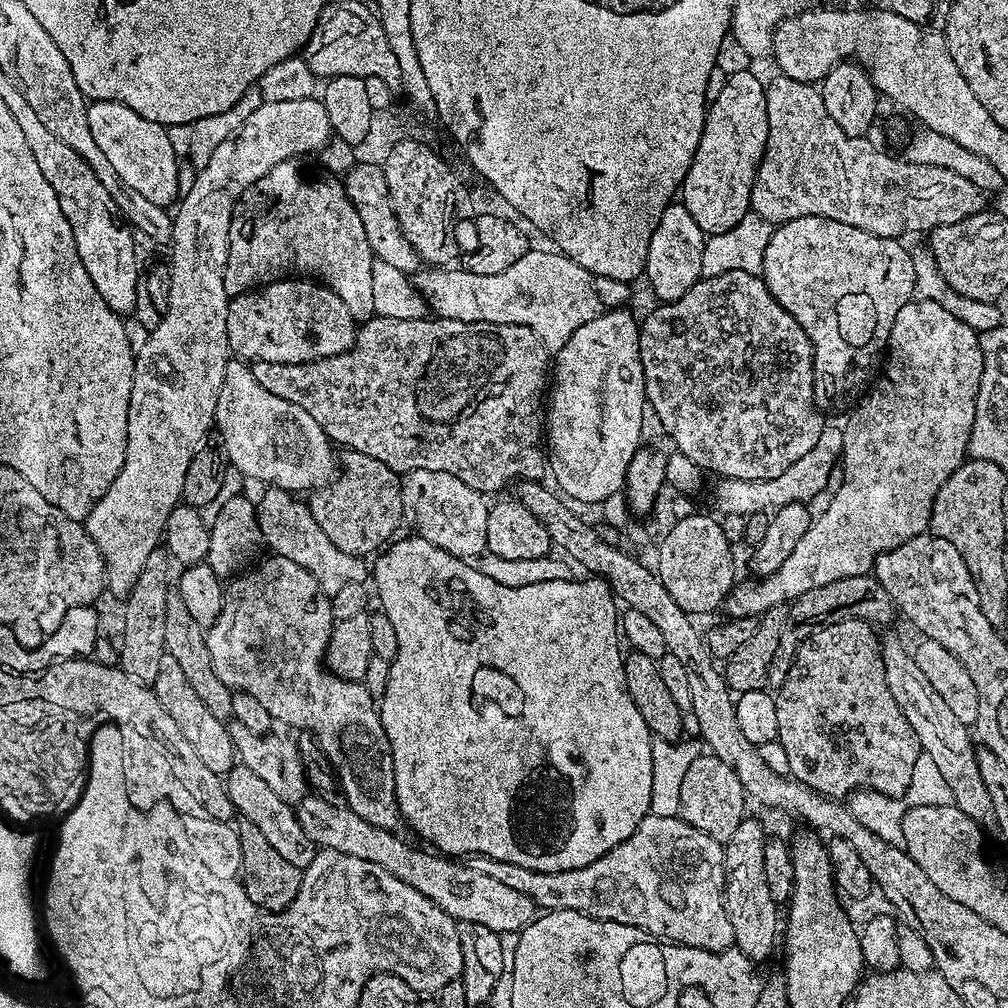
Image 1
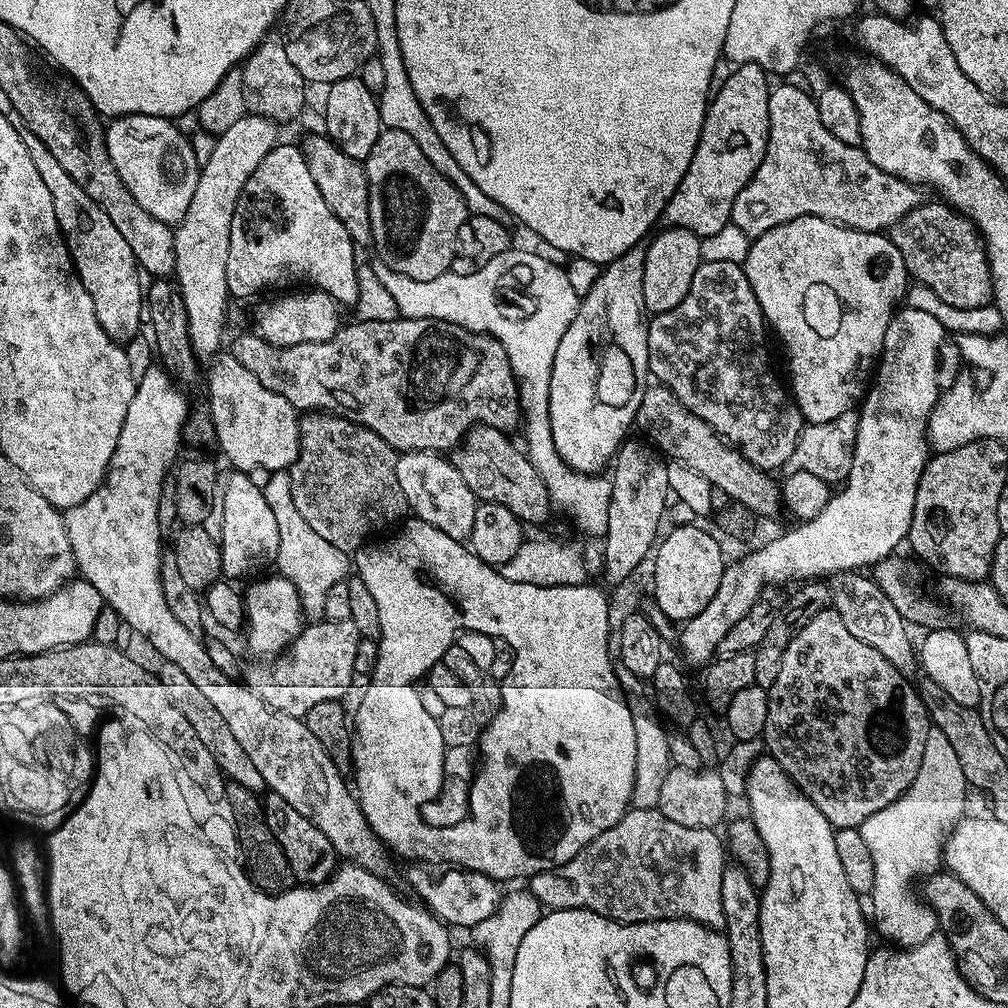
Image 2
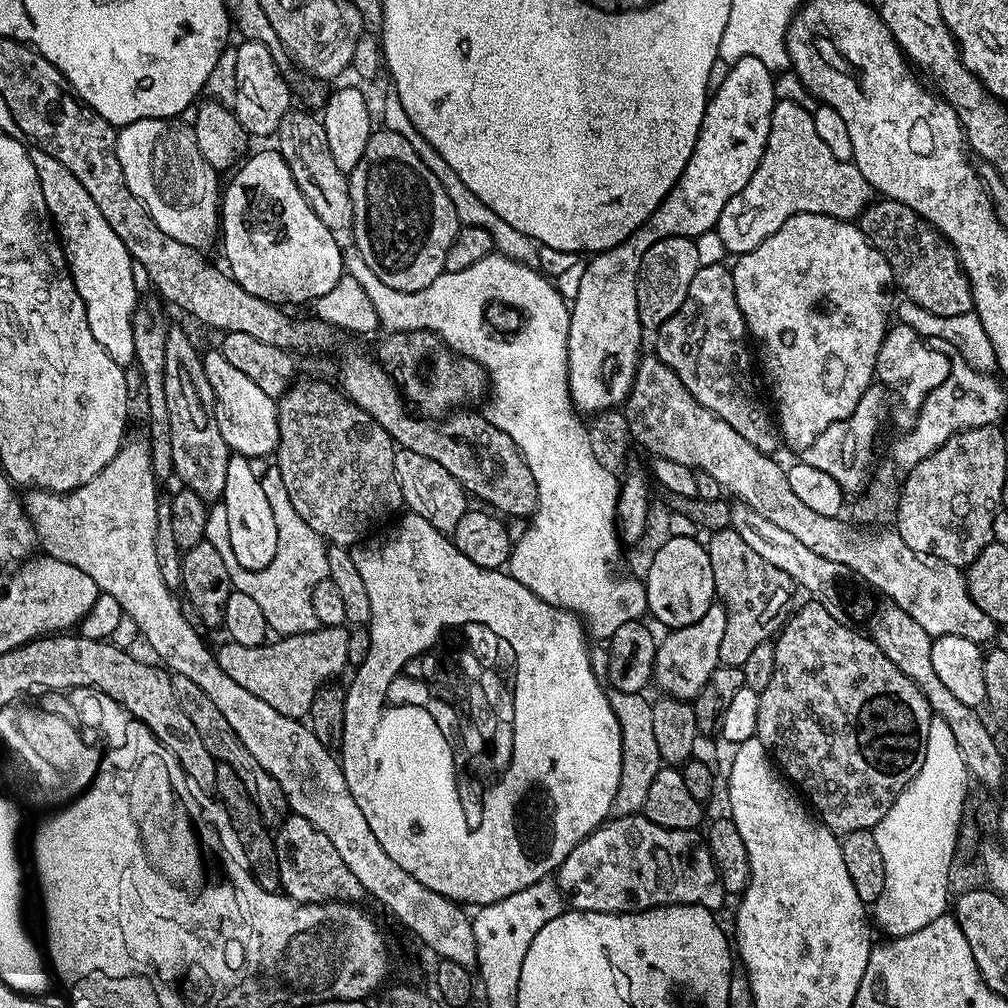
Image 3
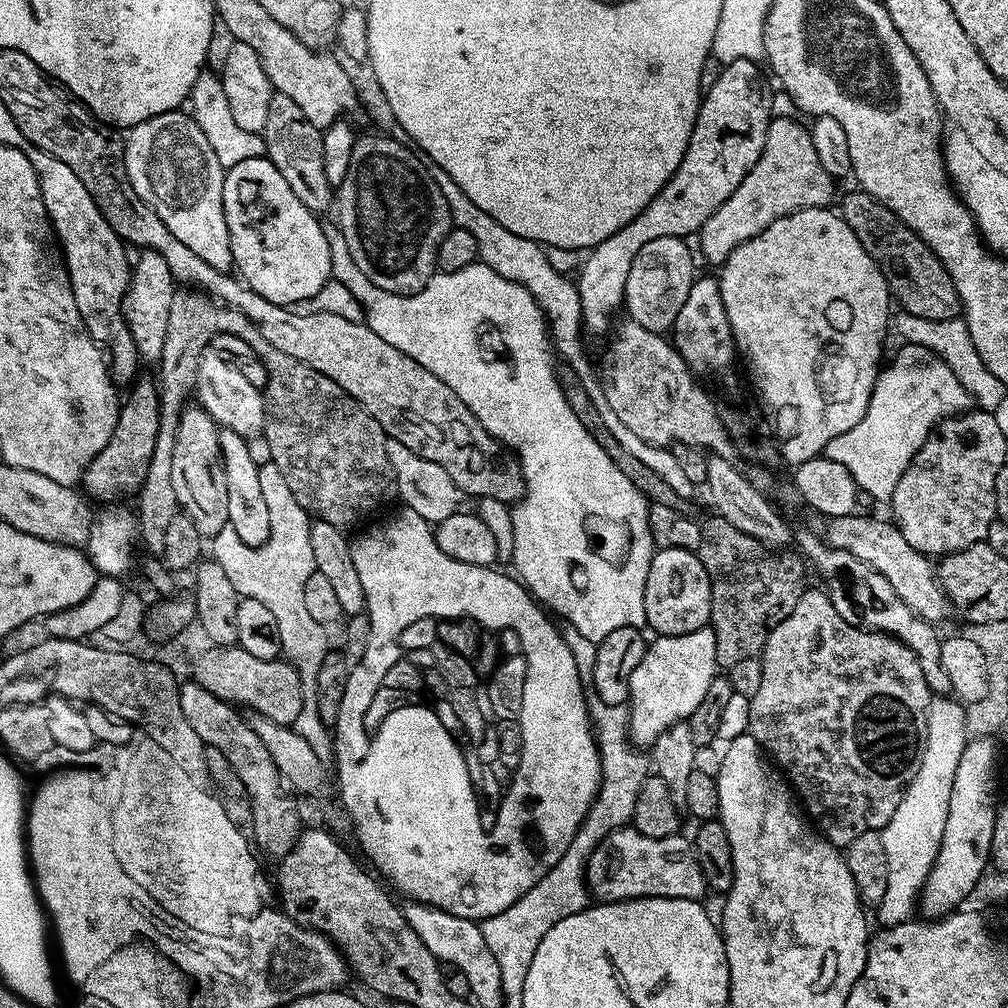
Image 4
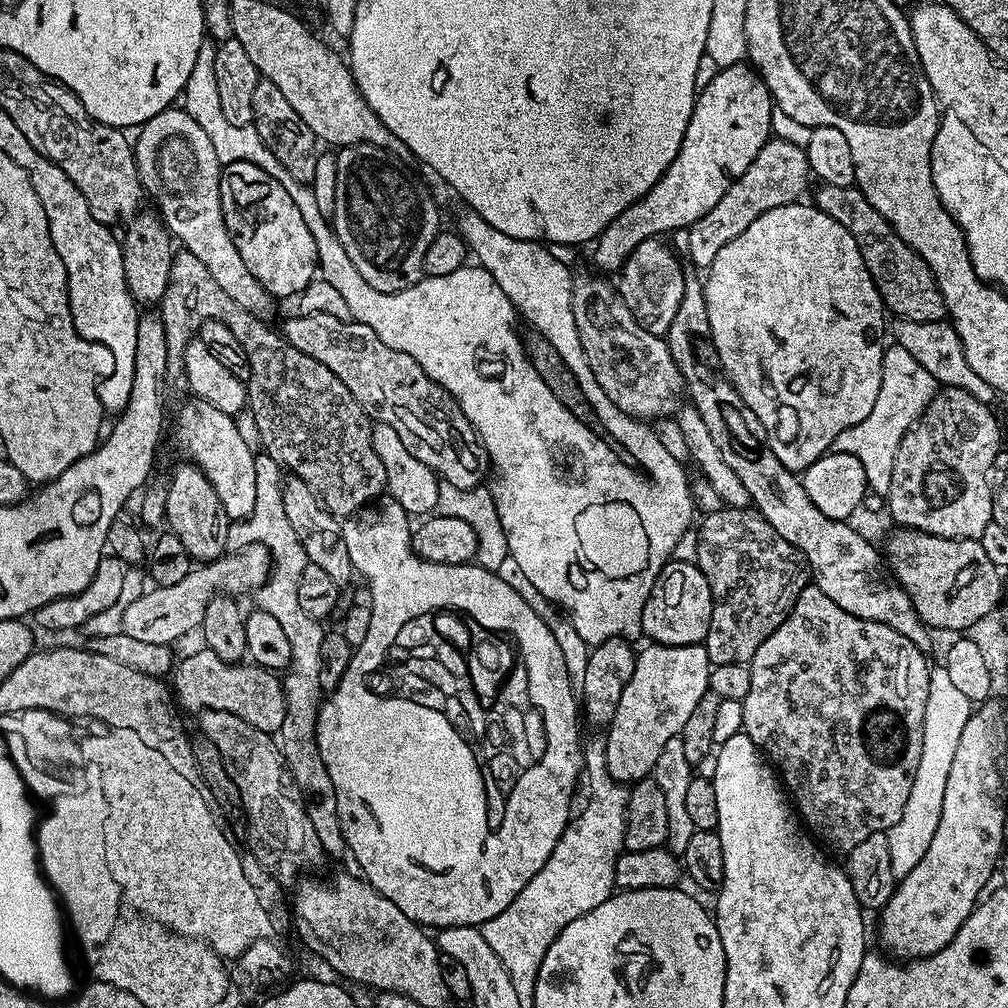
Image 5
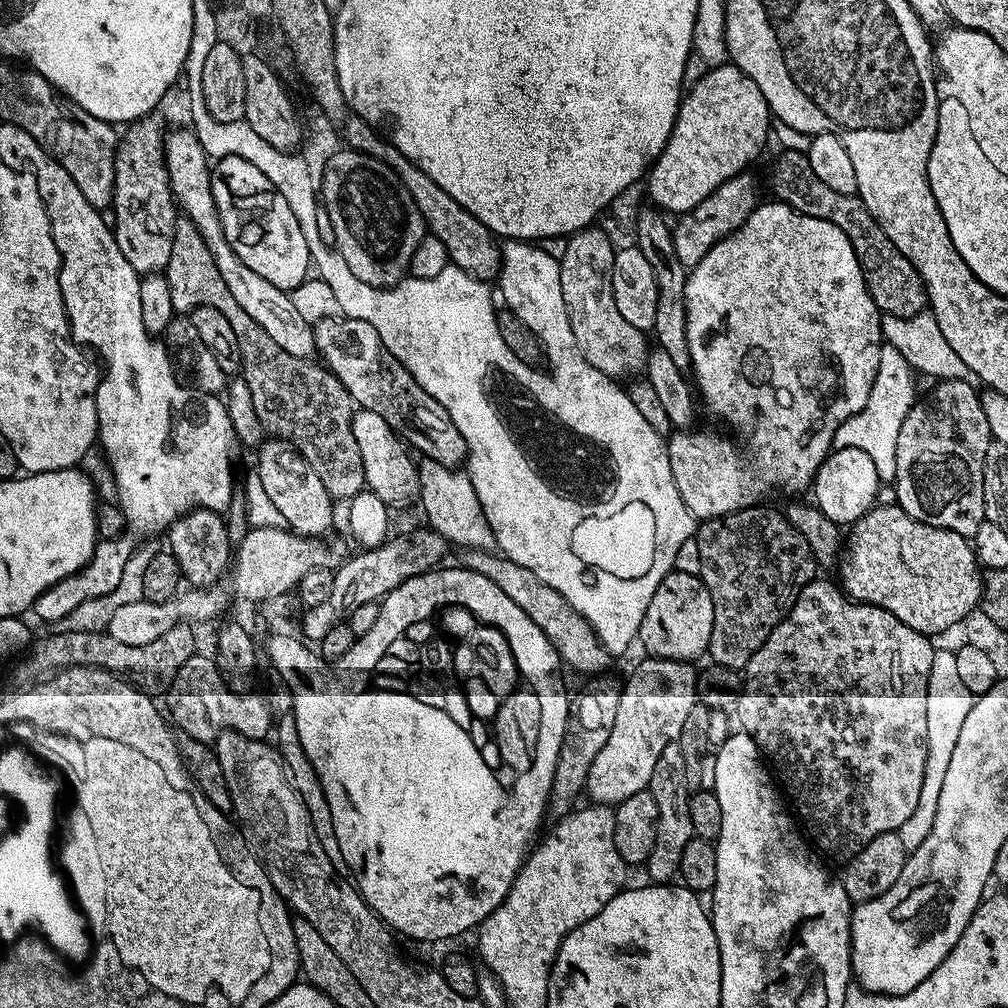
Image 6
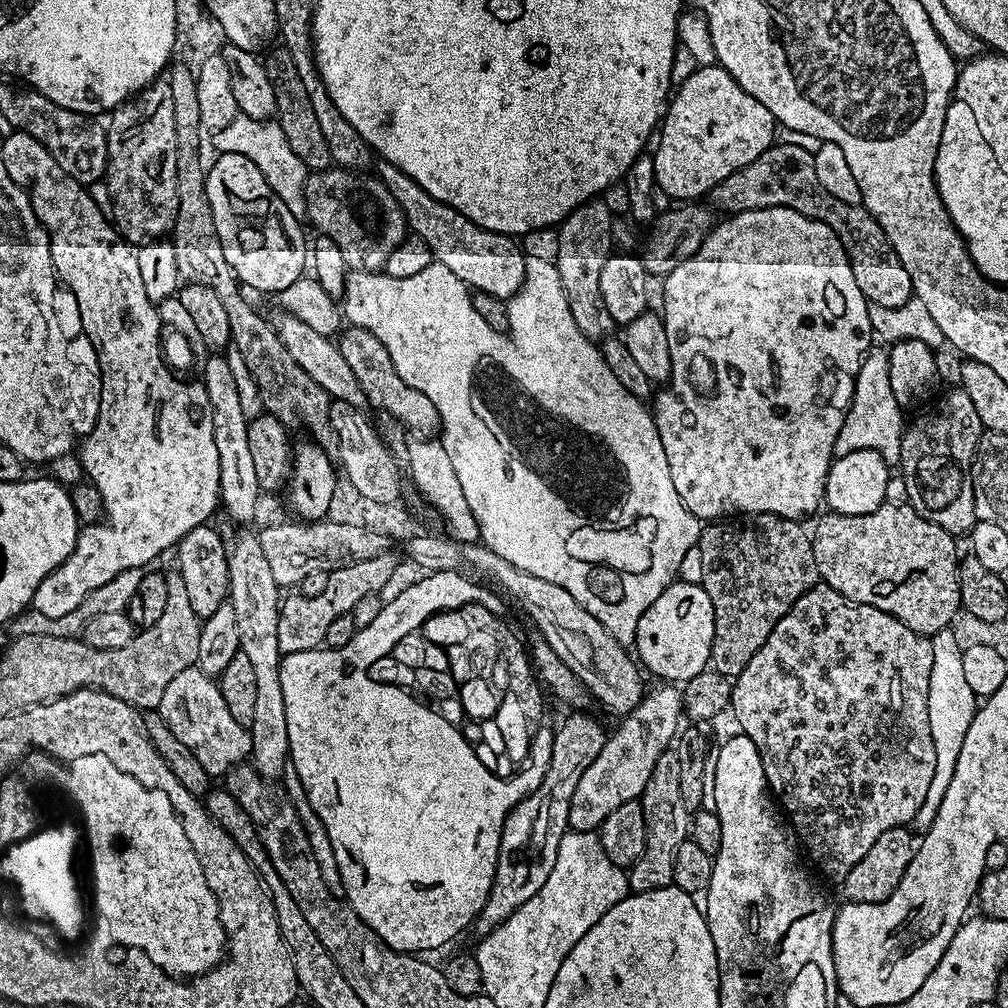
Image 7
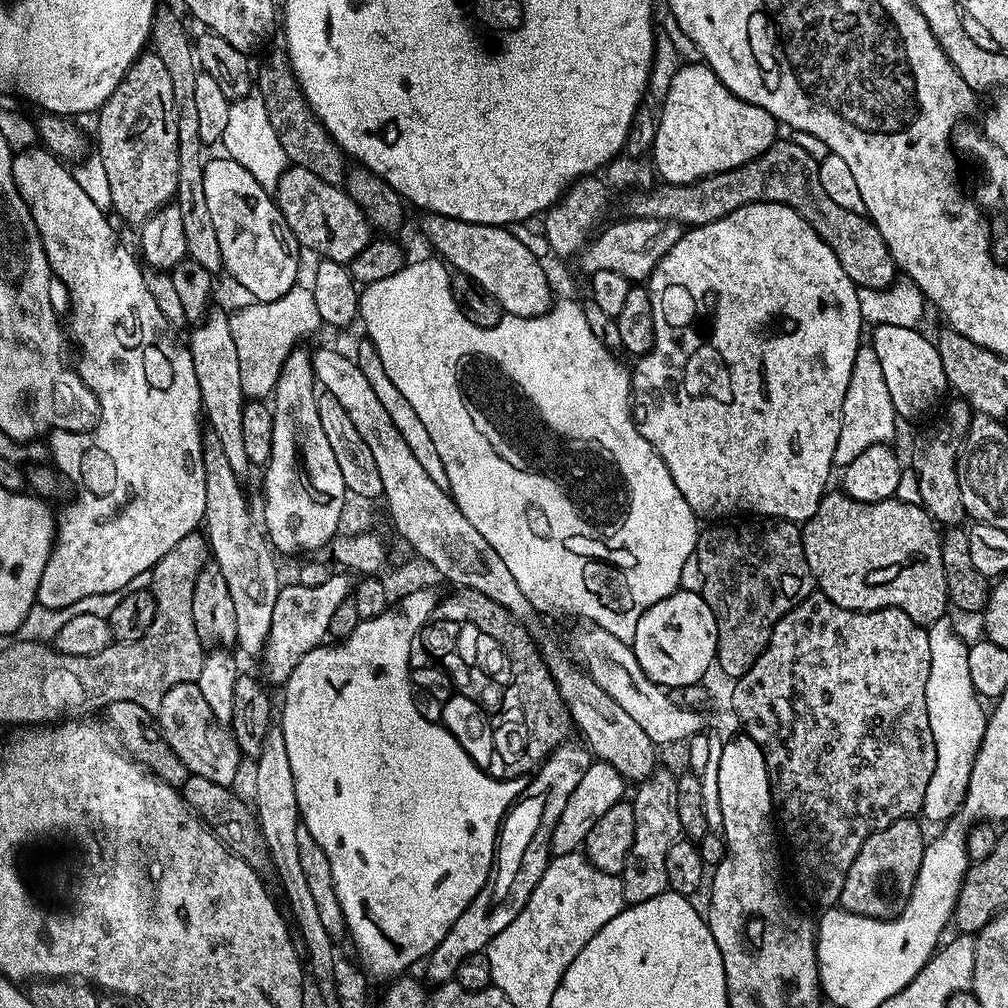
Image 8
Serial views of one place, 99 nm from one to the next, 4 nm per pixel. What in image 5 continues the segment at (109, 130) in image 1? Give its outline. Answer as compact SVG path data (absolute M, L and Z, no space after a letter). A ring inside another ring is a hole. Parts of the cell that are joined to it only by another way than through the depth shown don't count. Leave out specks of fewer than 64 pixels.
M180 106L167 108L150 118L139 132L140 137L134 140L134 155L140 187L156 199L160 207L158 215L168 231L179 243L180 240L184 243L181 244L183 251L194 254L194 258L206 265L214 282L218 282L238 306L255 316L268 318L274 298L264 289L262 282L250 274L246 262L242 262L242 254L238 254L224 221L220 201L222 165L218 162L218 154L214 154L210 137Z

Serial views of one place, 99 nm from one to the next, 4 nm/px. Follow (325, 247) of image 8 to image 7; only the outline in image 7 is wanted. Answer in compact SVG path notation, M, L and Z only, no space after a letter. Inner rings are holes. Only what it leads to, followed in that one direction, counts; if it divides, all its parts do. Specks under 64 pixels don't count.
M335 166L309 171L304 183L304 216L316 227L317 233L330 237L341 250L346 268L354 272L381 271L385 262L396 253L396 249L410 232L402 206L398 206L394 194L386 190L379 176L348 172Z

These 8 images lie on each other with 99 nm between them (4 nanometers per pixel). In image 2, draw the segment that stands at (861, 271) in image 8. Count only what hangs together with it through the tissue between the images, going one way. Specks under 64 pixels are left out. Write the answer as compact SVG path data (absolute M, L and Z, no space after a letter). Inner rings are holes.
M920 203L890 229L890 238L894 242L894 246L898 246L898 254L902 254L902 262L906 262L909 277L916 284L924 284L930 290L934 290L934 294L938 294L938 298L942 298L942 302L946 302L946 306L977 308L992 304L992 274L988 270L988 258L980 233L973 228L971 220L961 216L947 204L935 203Z

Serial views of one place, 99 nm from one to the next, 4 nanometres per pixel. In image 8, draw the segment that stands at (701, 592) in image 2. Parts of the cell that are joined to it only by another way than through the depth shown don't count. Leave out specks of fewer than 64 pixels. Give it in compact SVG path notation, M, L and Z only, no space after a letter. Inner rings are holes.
M677 590L646 609L638 620L630 652L638 658L638 666L642 666L645 674L660 685L661 689L701 683L706 666L716 658L716 619L703 595Z

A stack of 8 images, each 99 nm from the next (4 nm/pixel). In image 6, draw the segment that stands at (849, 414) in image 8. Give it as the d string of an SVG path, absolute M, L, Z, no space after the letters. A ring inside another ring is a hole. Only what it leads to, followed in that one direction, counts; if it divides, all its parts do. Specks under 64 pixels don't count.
M881 343L878 374L874 376L870 398L866 398L866 406L861 412L842 422L842 426L838 426L832 439L833 449L863 450L874 461L874 470L878 470L880 481L895 481L898 430L902 430L902 422L906 422L906 414L910 414L913 404L918 399L916 380L918 381L917 373L908 365L906 358L902 358L902 354L894 350L894 346Z

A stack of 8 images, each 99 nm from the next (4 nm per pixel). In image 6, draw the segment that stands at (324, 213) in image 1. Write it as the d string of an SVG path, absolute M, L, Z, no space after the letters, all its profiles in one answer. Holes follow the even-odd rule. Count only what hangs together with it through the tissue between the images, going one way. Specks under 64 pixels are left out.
M237 156L215 161L211 174L212 193L222 222L224 237L226 242L230 242L234 254L238 254L238 258L242 258L242 262L250 266L254 274L266 278L266 282L274 282L274 286L279 288L291 290L299 286L303 280L309 279L310 250L306 246L306 237L298 227L298 218L294 218L290 206L286 206L286 198L278 194L270 178L266 178L266 174L262 174L262 170L254 166L254 162L246 162L246 158Z

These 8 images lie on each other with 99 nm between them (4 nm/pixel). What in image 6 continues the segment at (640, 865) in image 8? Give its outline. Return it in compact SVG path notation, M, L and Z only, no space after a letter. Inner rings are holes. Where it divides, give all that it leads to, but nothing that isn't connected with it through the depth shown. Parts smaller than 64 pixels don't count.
M679 741L668 743L662 750L648 783L647 789L652 793L654 802L658 802L658 832L655 834L654 849L651 850L650 858L644 863L644 870L647 870L650 876L648 878L654 884L669 883L679 875L686 843L695 837L690 818L690 789L686 782L686 762Z

